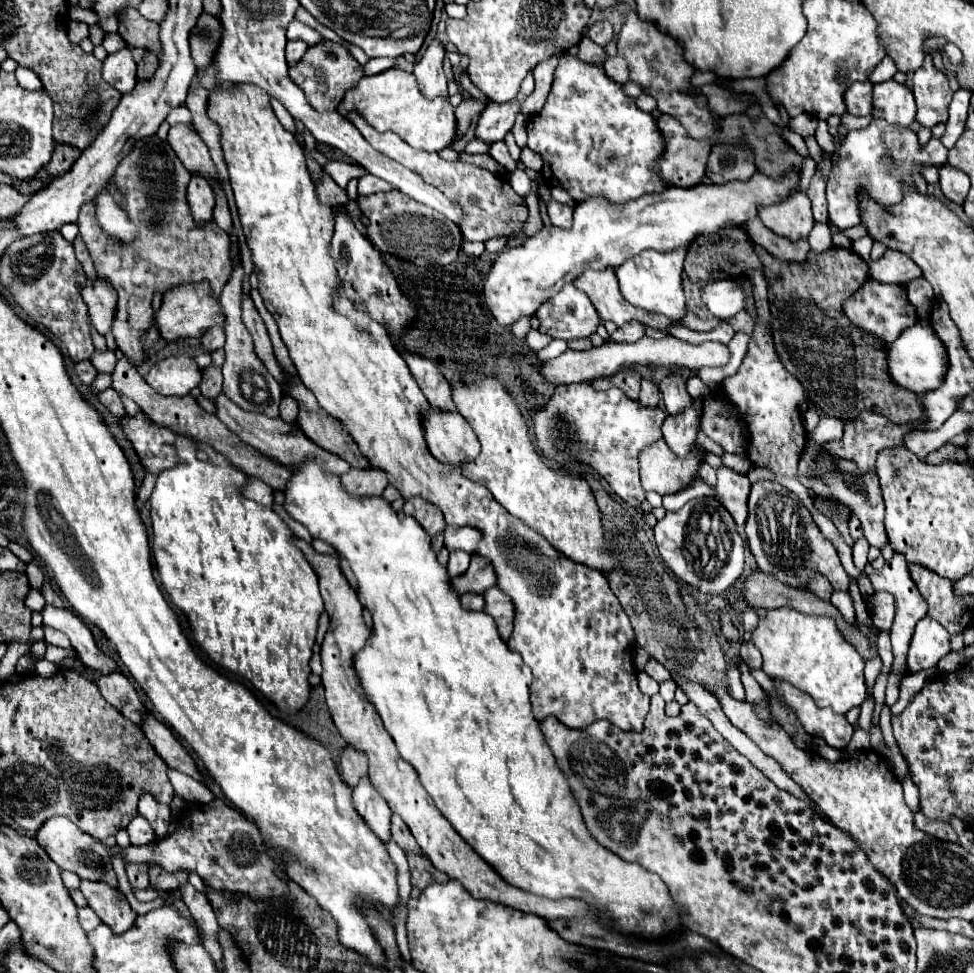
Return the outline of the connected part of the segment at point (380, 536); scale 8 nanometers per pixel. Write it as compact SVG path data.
M306 458L304 462L292 464L292 476L286 482L286 492L284 492L284 510L288 512L288 516L300 524L304 524L308 528L308 532L312 534L312 538L320 538L324 542L328 542L330 546L334 546L334 550L346 558L346 562L350 564L356 580L358 580L358 600L362 602L364 608L370 610L372 614L372 634L366 640L366 646L354 654L354 674L356 680L360 682L366 700L376 708L376 712L380 714L384 728L388 730L388 734L394 738L400 756L410 762L416 772L420 774L420 782L426 788L426 792L432 796L434 804L438 806L438 810L448 818L448 822L454 826L454 830L458 834L462 834L462 838L490 864L498 870L498 874L502 874L502 878L506 878L506 882L510 882L516 888L522 888L526 892L544 896L544 898L552 898L552 900L560 900L560 898L582 898L586 902L590 902L592 906L598 906L598 910L610 910L610 914L614 914L614 918L618 918L618 922L622 922L620 930L624 932L638 932L644 936L668 936L672 932L680 930L680 910L674 906L666 884L652 872L644 870L642 866L638 866L636 862L626 862L622 858L618 858L616 854L612 854L606 848L600 848L598 842L594 842L594 838L590 838L590 832L586 830L586 824L582 822L582 814L578 810L578 804L574 802L574 796L570 794L570 786L566 782L566 776L558 770L558 764L554 762L554 756L550 754L550 748L546 746L546 740L538 728L538 722L532 714L530 708L530 700L528 700L528 686L532 682L532 672L530 668L524 664L522 656L516 652L510 652L506 642L500 638L494 620L478 610L466 610L460 604L460 596L454 590L452 582L450 582L450 574L446 570L446 566L442 566L436 558L436 552L432 548L432 538L430 534L426 534L426 530L422 528L422 524L416 518L400 518L396 514L396 510L392 508L392 504L388 500L384 500L382 496L370 496L370 498L356 498L354 494L346 492L342 488L340 476L326 472L316 458Z

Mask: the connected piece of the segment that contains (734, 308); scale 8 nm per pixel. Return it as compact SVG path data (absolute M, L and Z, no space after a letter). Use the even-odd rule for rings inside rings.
M722 280L722 282L710 282L704 286L704 304L706 308L722 318L728 320L736 316L740 310L748 306L748 296L742 290L742 286L734 280Z

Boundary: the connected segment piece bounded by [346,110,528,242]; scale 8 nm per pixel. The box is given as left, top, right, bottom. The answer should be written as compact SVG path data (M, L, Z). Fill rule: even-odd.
M350 110L346 114L346 118L362 132L362 136L382 154L386 154L388 158L400 162L402 166L414 170L416 174L420 174L426 182L430 182L432 186L440 188L452 202L458 202L464 210L466 210L466 222L462 222L460 230L464 234L466 240L480 240L486 242L490 238L496 236L508 236L514 238L516 234L522 232L522 224L528 218L528 206L524 202L524 198L520 198L512 186L508 184L508 180L494 176L488 170L482 170L474 164L468 162L446 162L442 160L436 152L426 152L426 150L414 150L408 142L404 142L398 134L394 132L378 132L374 130L364 118L362 114L358 114L356 110Z

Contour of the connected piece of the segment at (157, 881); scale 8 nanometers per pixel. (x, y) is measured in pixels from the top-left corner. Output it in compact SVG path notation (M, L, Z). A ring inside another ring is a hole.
M152 864L150 866L150 882L152 882L152 886L156 890L176 890L186 880L188 880L188 872L186 870L166 872L160 864Z

